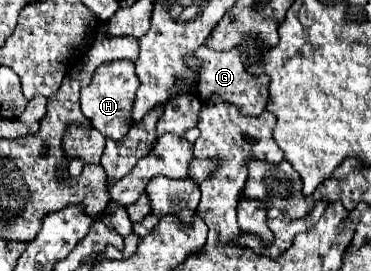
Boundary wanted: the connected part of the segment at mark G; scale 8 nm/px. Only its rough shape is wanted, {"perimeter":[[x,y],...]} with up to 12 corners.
{"perimeter":[[205,44],[199,96],[231,102],[243,114],[263,114],[270,78],[251,76],[239,48]]}

